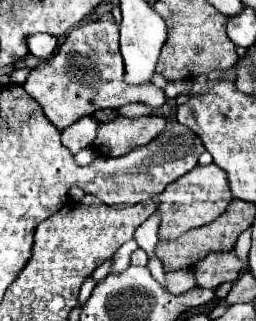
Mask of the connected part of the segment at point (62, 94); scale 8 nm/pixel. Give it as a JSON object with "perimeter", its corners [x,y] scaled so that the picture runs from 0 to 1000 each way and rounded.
{"perimeter":[[[336,69],[289,87],[219,174],[156,193],[117,218],[109,249],[94,255],[102,287],[148,312],[188,374],[242,411],[305,368],[367,355],[406,336],[477,336],[508,318],[563,318],[578,330],[648,324],[648,299],[602,262],[508,268],[484,255],[484,199],[461,156],[461,81],[445,69]]]}

